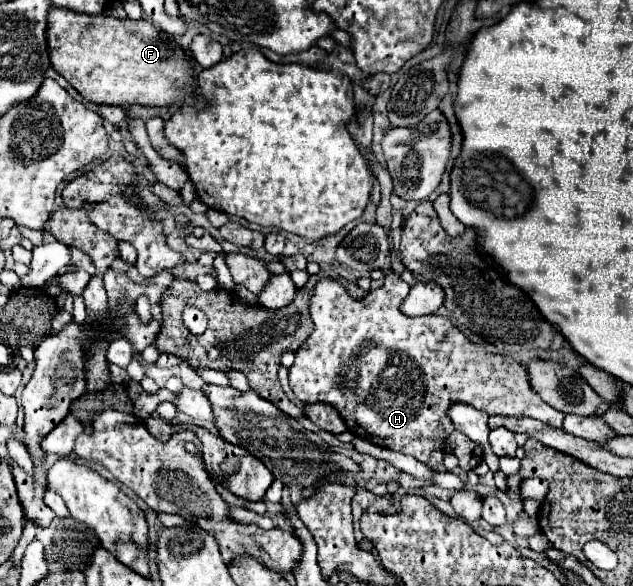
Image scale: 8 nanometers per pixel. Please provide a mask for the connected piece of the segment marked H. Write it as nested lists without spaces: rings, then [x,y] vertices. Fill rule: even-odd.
[[[388,273],[382,287],[368,291],[364,299],[352,299],[336,279],[320,279],[310,299],[314,333],[296,351],[296,361],[290,367],[290,389],[294,395],[306,403],[322,401],[332,405],[354,435],[374,445],[414,455],[434,471],[446,471],[442,447],[454,429],[448,419],[448,407],[452,403],[468,403],[490,417],[532,417],[550,427],[562,427],[564,413],[552,409],[530,389],[524,367],[512,357],[488,353],[484,347],[466,339],[446,317],[404,315],[400,303],[408,291],[410,285],[394,273]]]

